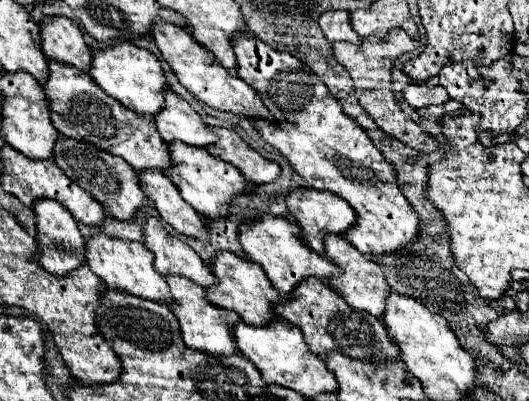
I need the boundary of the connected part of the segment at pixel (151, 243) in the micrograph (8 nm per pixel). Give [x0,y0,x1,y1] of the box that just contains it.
[143,216,215,288]

